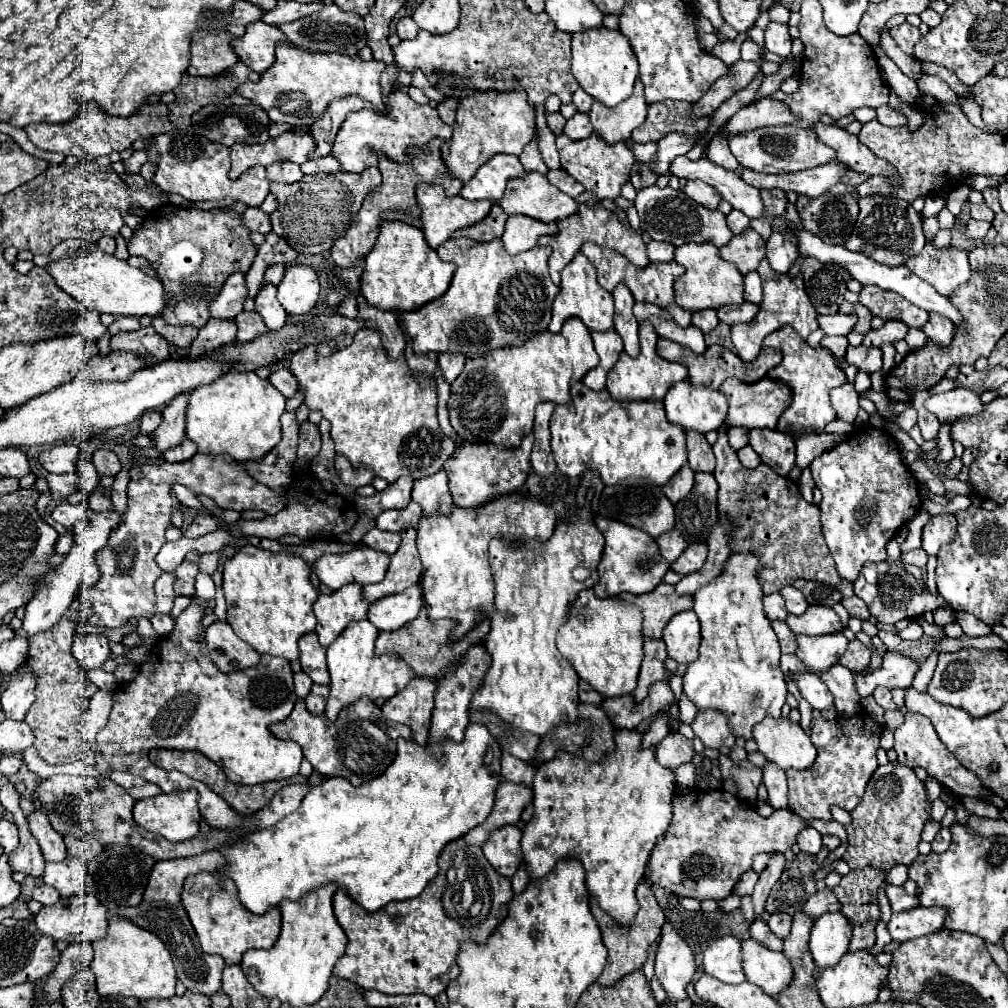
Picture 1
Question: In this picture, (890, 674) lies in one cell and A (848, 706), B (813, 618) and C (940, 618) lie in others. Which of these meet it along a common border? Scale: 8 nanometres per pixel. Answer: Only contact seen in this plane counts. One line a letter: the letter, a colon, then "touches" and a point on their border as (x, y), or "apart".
A: touches (856, 687)
B: apart
C: apart

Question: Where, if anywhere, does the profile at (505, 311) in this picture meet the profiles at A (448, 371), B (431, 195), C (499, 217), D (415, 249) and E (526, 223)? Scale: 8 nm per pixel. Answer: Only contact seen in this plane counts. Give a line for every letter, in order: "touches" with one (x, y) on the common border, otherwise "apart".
A: touches (454, 352)
B: touches (443, 243)
C: touches (475, 240)
D: touches (441, 294)
E: touches (514, 254)

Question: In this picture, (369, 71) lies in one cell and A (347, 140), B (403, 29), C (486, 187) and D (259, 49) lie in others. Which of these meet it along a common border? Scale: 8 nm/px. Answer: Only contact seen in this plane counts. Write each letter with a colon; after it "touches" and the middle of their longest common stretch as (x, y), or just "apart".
A: touches (380, 111)
B: apart
C: apart
D: touches (275, 55)

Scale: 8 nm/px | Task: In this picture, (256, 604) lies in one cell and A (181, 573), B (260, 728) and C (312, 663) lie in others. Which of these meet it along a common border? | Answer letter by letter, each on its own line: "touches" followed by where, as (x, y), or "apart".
A: apart
B: touches (276, 656)
C: touches (299, 640)

